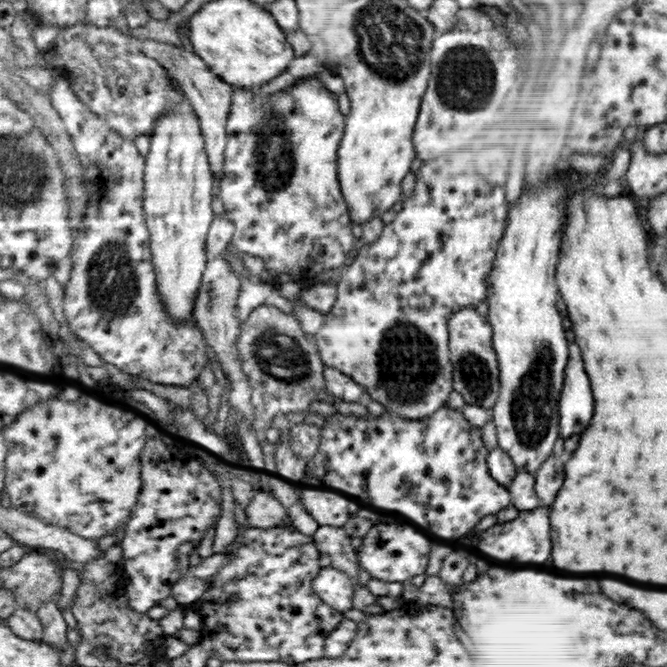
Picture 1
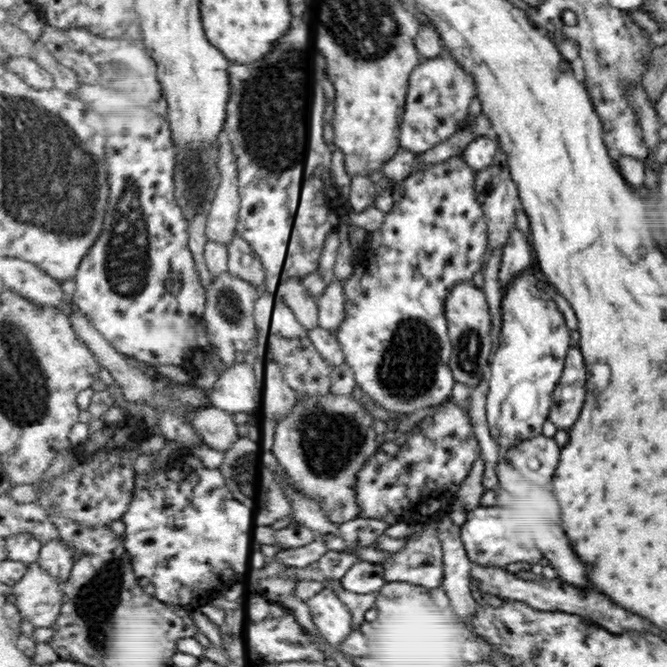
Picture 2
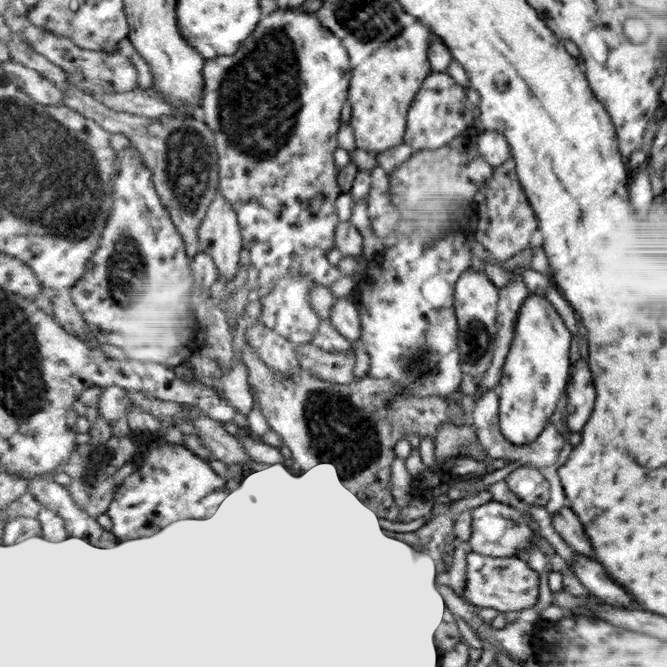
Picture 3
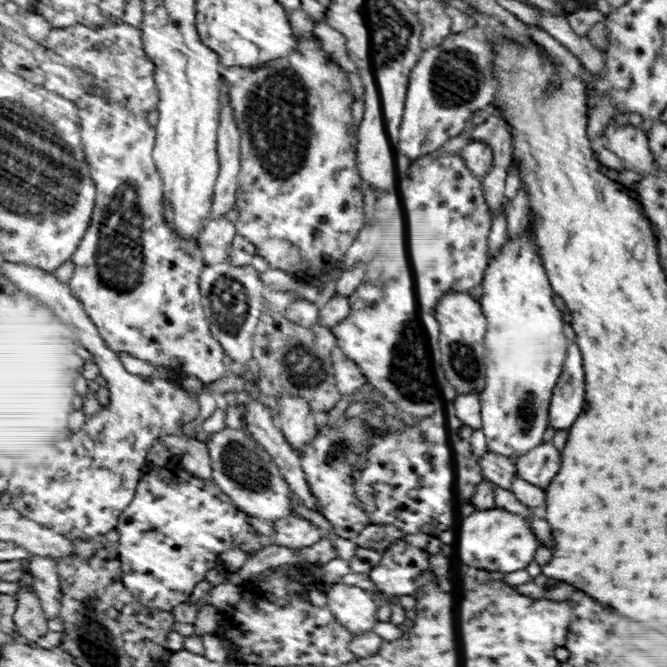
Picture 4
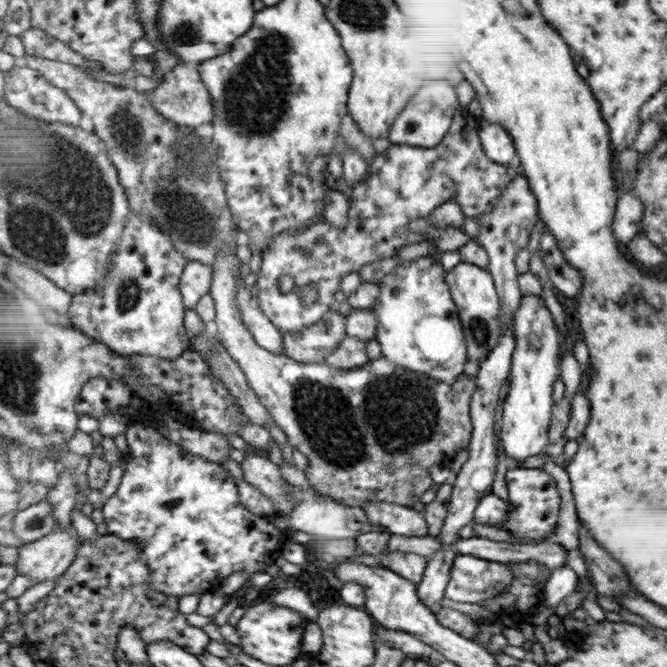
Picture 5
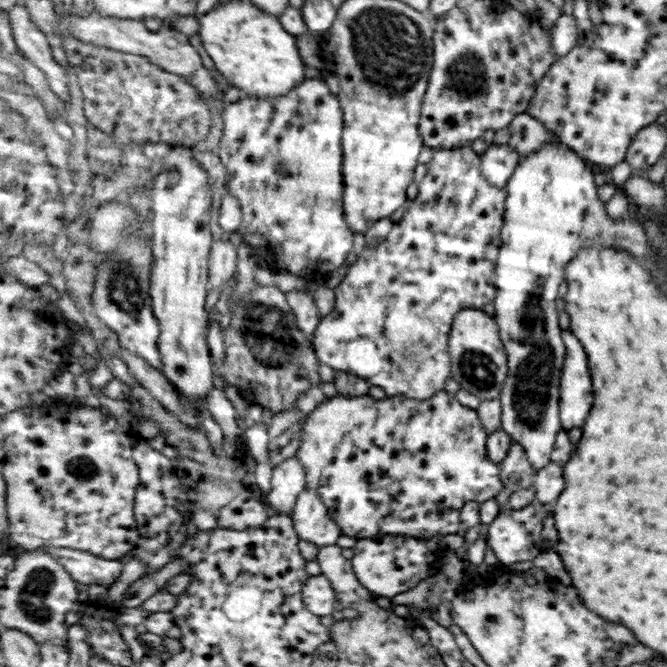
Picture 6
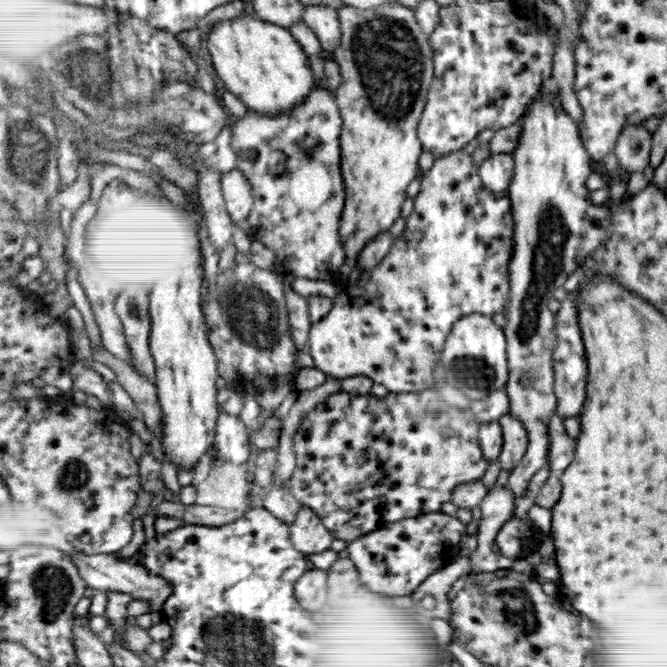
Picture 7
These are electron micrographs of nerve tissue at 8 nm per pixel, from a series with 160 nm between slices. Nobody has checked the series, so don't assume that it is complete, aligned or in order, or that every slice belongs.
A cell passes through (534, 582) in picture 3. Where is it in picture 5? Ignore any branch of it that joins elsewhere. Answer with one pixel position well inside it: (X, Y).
(473, 579)

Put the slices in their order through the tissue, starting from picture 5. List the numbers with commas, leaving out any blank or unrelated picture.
5, 3, 2, 4, 1, 6, 7

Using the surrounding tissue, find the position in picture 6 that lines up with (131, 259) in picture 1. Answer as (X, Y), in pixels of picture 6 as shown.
(134, 248)

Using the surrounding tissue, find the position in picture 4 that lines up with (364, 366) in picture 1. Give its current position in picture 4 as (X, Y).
(377, 358)

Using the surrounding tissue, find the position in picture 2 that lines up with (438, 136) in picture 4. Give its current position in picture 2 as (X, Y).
(441, 134)

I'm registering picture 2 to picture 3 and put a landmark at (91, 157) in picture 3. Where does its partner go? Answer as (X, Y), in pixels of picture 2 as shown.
(102, 158)

